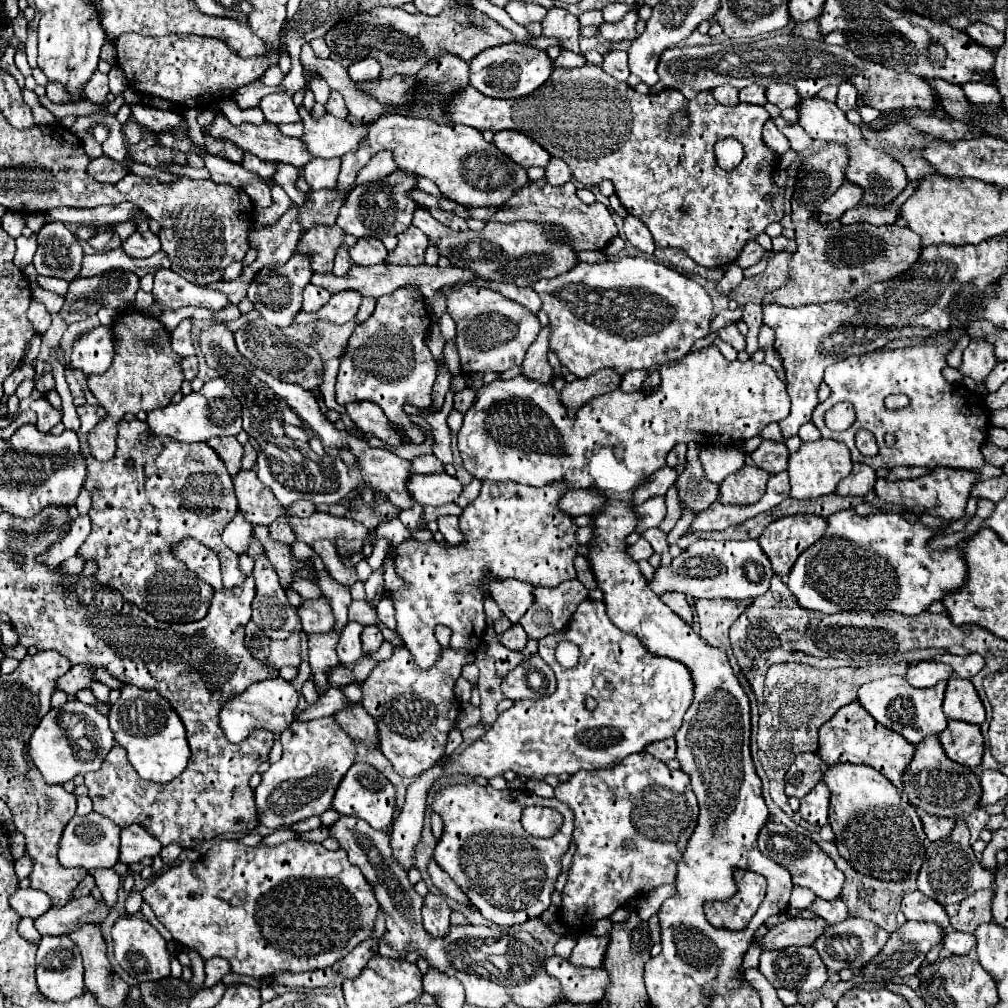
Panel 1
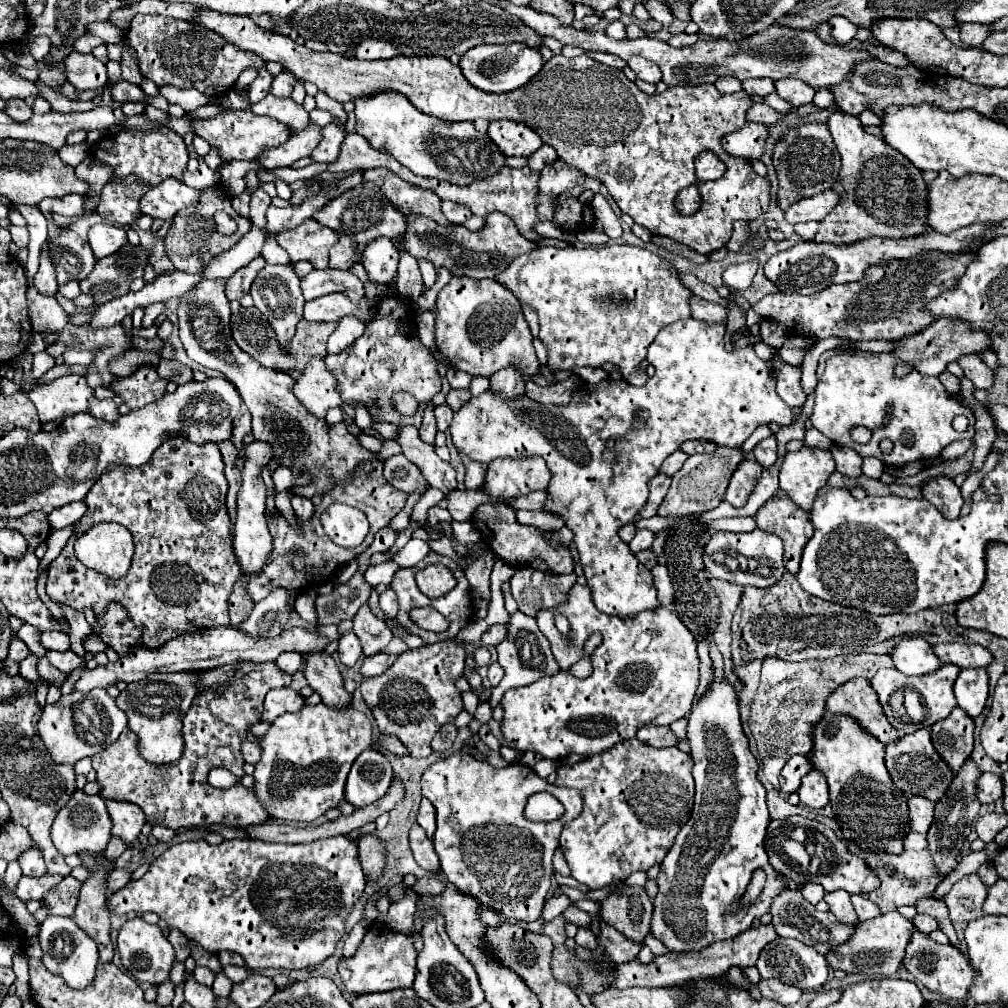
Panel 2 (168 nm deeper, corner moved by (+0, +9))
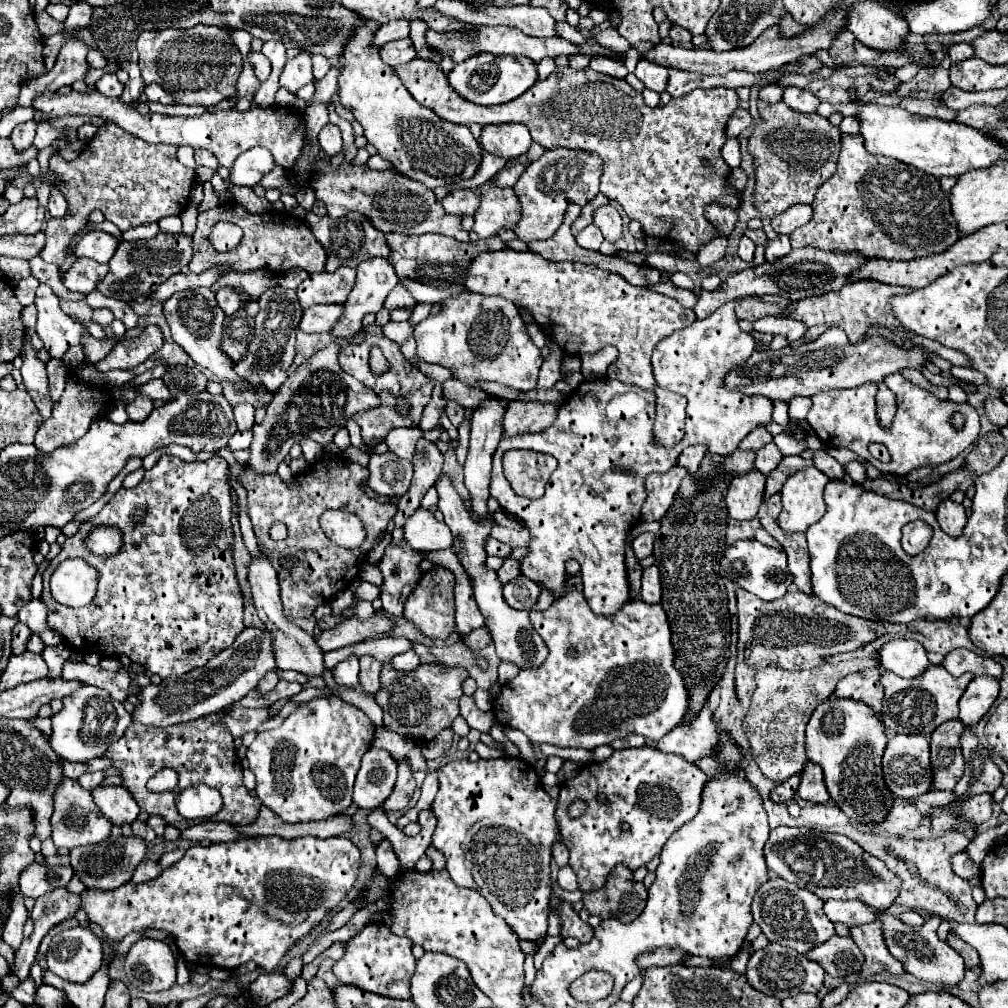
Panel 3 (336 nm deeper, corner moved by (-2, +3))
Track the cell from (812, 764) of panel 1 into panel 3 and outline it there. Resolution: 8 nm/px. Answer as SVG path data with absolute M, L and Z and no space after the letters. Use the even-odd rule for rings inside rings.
M790 776L786 782L776 784L776 786L772 788L772 792L770 792L772 802L782 804L782 802L792 800L794 794L796 794L796 790L798 790L798 784L800 784L800 776Z

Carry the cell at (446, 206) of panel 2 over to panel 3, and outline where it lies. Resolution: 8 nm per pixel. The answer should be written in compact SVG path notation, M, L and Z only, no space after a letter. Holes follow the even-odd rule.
M452 190L452 194L448 194L448 198L442 200L446 212L456 214L456 216L464 216L464 214L474 214L476 206L480 204L480 192L478 190Z

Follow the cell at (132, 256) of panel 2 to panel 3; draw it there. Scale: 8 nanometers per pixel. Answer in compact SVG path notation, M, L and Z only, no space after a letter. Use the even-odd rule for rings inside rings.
M158 232L150 240L120 242L120 246L116 248L116 254L112 256L110 272L98 284L98 290L110 298L130 302L142 294L152 294L172 274L188 270L190 260L192 260L192 234Z

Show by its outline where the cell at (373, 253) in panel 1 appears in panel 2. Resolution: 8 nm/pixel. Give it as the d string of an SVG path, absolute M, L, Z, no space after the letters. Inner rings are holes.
M386 236L372 240L362 252L362 264L372 282L388 284L394 280L398 268L398 250L394 242L386 240Z

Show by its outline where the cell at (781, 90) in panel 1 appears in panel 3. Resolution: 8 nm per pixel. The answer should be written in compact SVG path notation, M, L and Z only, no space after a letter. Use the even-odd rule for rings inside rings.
M786 88L784 98L782 98L792 110L796 112L816 112L820 100L816 100L810 92L800 90L800 88Z

